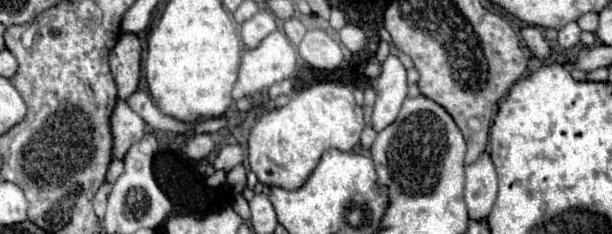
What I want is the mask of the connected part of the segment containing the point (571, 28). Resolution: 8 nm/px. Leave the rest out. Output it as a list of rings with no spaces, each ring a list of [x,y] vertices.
[[[568,23],[564,29],[560,29],[558,43],[562,47],[574,47],[574,45],[578,45],[578,41],[580,41],[580,29],[576,23]]]

